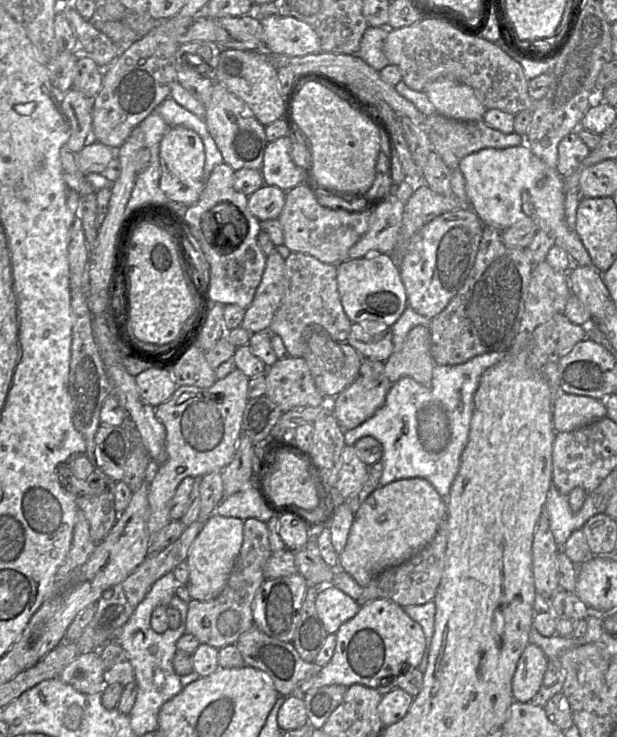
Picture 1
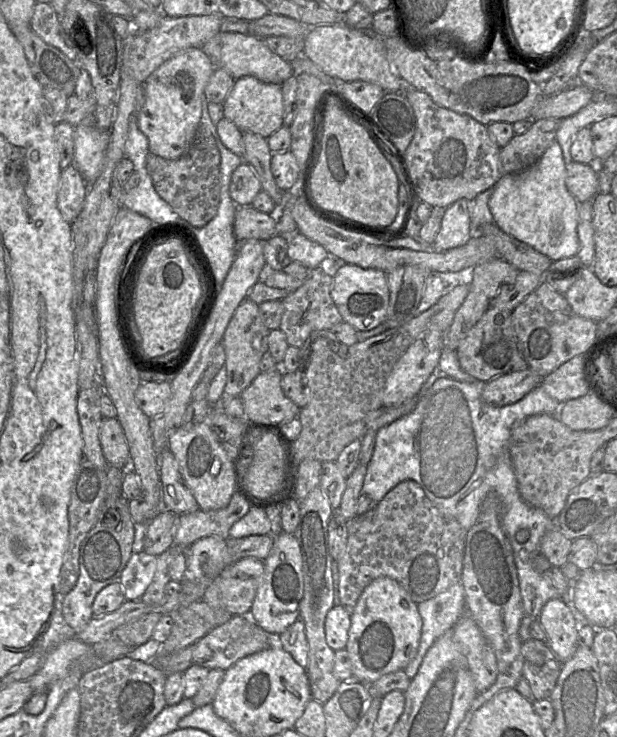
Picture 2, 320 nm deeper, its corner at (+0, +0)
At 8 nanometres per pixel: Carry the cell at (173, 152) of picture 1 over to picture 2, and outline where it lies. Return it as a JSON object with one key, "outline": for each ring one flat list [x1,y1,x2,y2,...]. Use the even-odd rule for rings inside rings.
{"outline":[[191,47,171,56,147,77,143,83,145,101,137,113,137,124,148,139,150,153,174,160,188,152,201,122,202,102,207,100,204,90,216,67,200,47]]}

